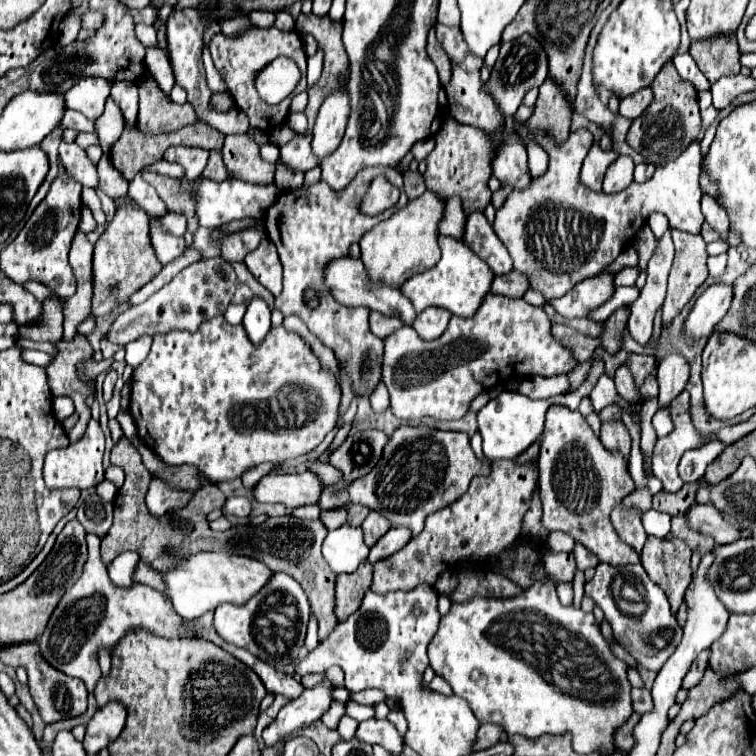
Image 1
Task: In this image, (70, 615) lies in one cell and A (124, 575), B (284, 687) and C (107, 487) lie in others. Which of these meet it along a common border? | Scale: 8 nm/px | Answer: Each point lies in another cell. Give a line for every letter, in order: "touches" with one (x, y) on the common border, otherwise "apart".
A: touches (115, 583)
B: touches (202, 630)
C: apart

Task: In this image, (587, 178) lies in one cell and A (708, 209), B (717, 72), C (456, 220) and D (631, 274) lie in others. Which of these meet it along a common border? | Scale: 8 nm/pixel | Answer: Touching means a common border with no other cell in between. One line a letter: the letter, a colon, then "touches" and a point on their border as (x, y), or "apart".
A: apart
B: apart
C: apart
D: apart

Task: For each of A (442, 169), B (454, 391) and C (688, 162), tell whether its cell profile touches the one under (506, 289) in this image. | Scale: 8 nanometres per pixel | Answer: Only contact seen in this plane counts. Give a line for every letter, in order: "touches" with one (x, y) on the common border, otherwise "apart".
A: apart
B: touches (505, 295)
C: touches (525, 276)

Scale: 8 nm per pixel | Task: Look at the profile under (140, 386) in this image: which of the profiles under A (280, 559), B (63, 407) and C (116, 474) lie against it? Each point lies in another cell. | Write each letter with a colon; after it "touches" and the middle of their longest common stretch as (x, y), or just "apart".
A: touches (207, 477)
B: apart
C: apart

